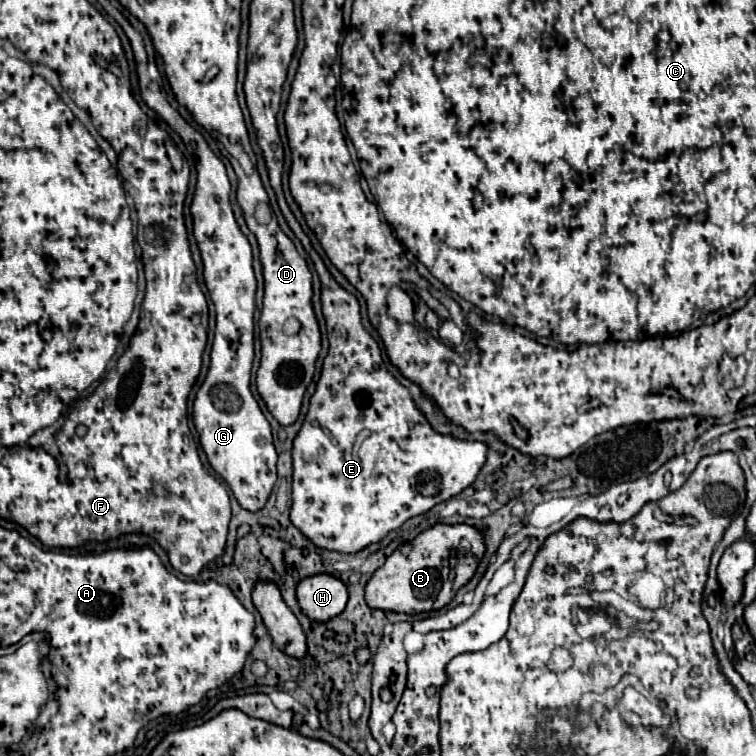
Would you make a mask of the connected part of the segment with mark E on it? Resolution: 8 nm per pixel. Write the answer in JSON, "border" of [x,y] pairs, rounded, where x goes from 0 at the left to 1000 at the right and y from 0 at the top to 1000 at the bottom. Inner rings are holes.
{"border":[[[388,286],[380,296],[398,317],[403,333],[411,339],[425,370],[425,410],[433,426],[435,466],[427,476],[425,500],[398,569],[388,582],[388,669],[382,685],[419,725],[467,733],[488,720],[504,717],[517,701],[536,688],[570,675],[575,667],[594,661],[628,638],[634,622],[644,608],[644,587],[634,582],[604,582],[594,574],[581,574],[570,566],[562,548],[549,537],[541,516],[522,503],[512,489],[501,455],[480,434],[475,397],[464,392],[430,354],[425,339],[414,331],[409,312],[401,307]],[[472,574],[483,574],[478,590],[467,590]]]}

